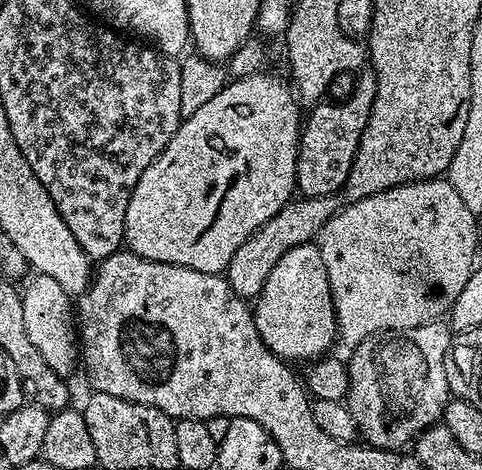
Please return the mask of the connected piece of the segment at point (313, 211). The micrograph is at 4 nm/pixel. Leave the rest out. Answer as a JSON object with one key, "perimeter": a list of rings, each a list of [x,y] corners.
{"perimeter":[[[324,195],[321,199],[300,197],[286,204],[274,217],[270,217],[270,221],[263,223],[228,262],[226,278],[232,287],[232,292],[245,301],[252,301],[255,295],[257,298],[263,292],[270,273],[278,265],[278,261],[282,261],[284,254],[303,243],[312,243],[329,219],[341,210],[342,203],[338,200],[336,195]]]}

